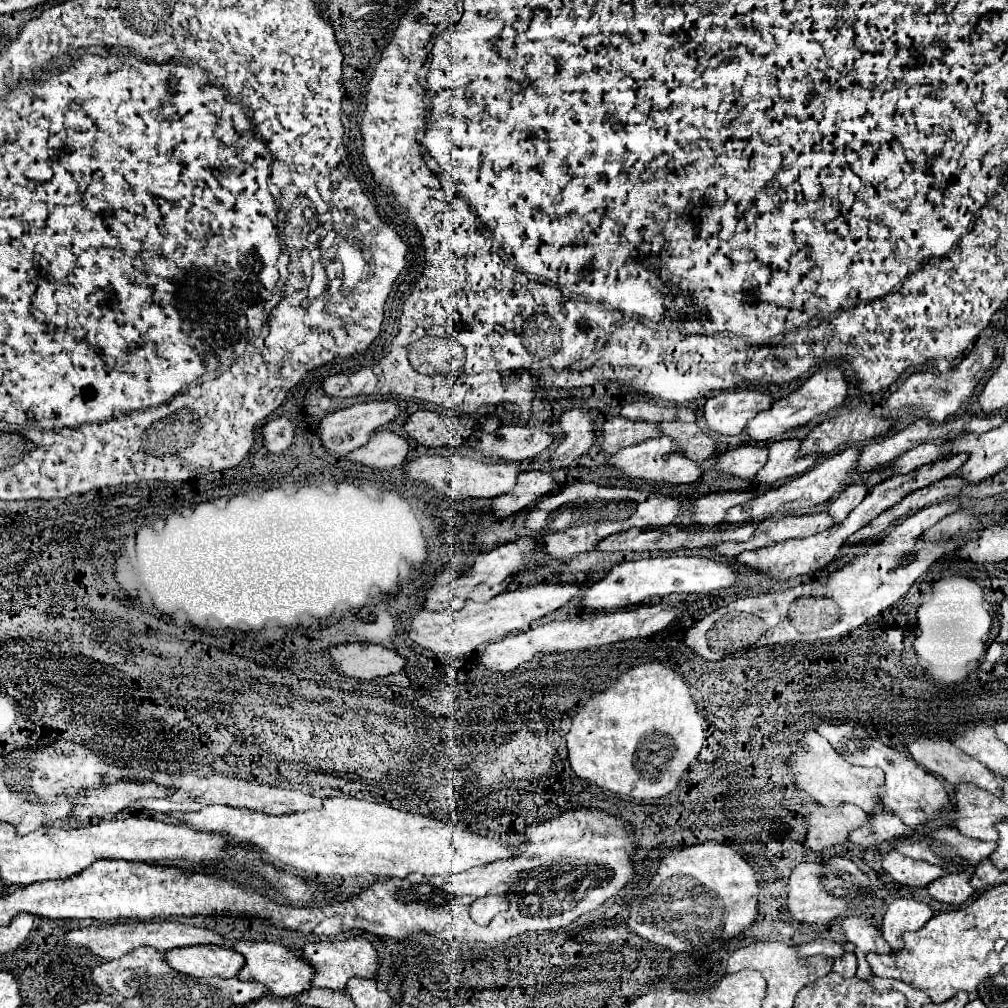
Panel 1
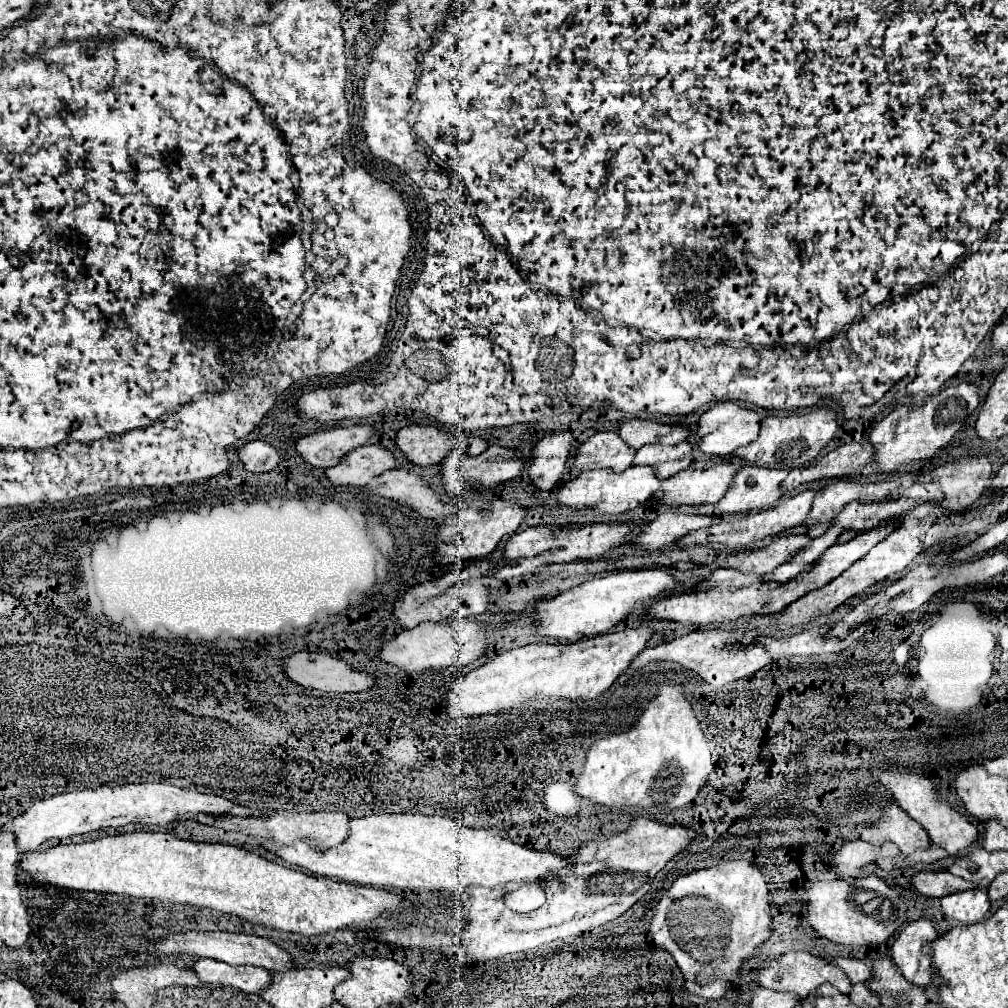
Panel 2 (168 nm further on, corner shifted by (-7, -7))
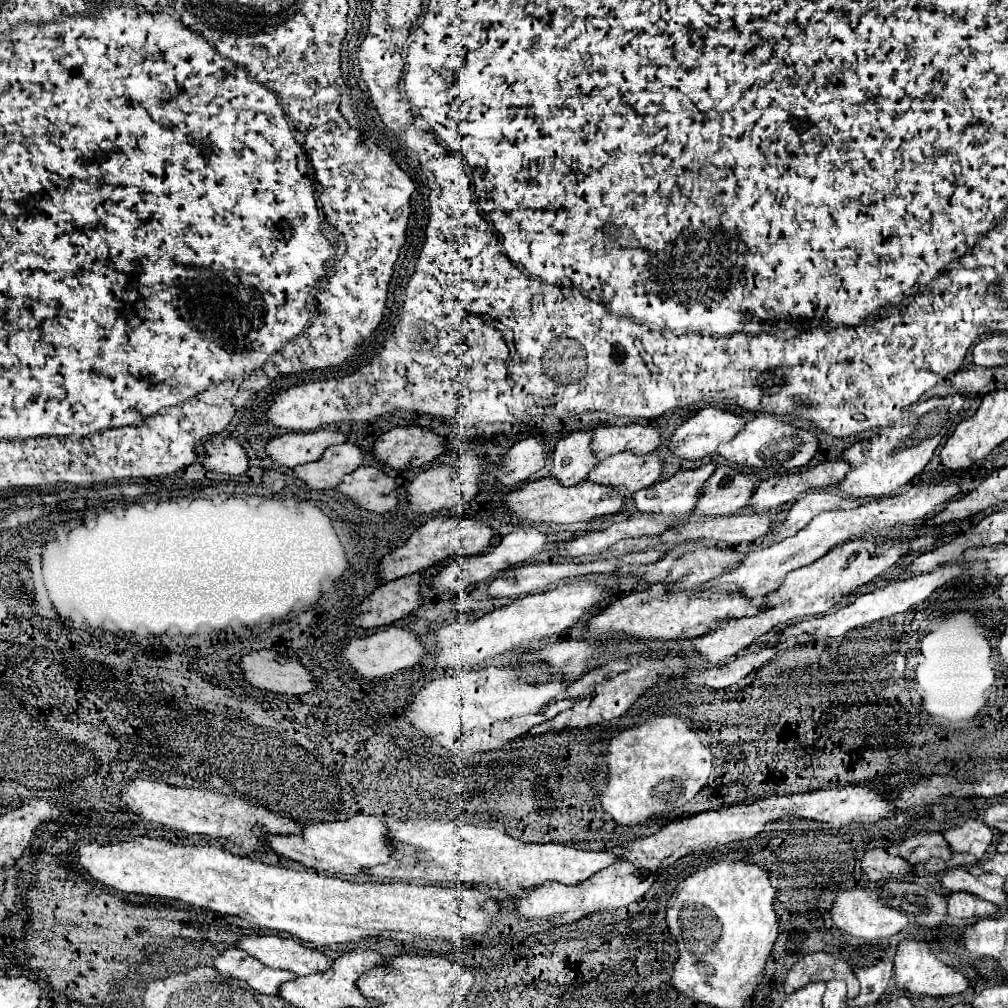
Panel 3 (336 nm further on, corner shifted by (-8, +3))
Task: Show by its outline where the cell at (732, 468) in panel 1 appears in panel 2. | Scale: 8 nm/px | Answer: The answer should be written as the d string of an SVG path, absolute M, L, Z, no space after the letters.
M722 462L706 470L688 468L680 474L664 480L660 500L670 506L678 504L702 504L702 502L720 502L722 494L730 490L730 482L742 464Z

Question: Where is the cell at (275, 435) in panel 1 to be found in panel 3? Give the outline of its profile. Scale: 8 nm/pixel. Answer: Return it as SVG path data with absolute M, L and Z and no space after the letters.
M211 438L203 444L203 458L201 464L209 472L217 474L231 474L231 476L241 476L247 472L247 454L241 448L241 444L233 438Z

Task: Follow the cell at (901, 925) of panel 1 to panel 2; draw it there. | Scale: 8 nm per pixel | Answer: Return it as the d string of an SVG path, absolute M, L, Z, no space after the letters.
M918 916L900 930L892 944L892 960L900 968L902 976L916 986L926 986L932 982L932 960L922 954L920 948L934 938L938 938L934 920L928 916Z

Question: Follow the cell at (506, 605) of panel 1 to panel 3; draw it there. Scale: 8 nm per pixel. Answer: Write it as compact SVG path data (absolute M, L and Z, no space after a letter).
M403 628L379 630L379 632L371 634L371 636L365 636L365 638L359 638L359 640L351 640L349 646L345 646L341 650L341 656L349 662L349 666L361 678L377 678L377 676L385 676L385 674L393 674L393 672L411 668L411 666L415 666L419 662L419 658L423 654L425 654L423 642L411 630L403 630Z

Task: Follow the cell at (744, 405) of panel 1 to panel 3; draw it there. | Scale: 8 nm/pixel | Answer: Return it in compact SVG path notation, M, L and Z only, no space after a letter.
M705 406L671 434L667 448L683 460L701 460L713 454L721 442L731 440L745 422L739 414Z

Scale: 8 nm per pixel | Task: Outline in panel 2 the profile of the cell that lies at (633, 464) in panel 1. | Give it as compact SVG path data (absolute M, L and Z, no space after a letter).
M630 466L628 470L618 474L614 470L588 470L588 472L582 472L578 478L566 482L558 492L558 500L564 506L576 508L576 510L598 508L606 514L618 514L634 508L634 504L654 500L654 496L662 492L660 486L662 486L662 480L658 480L658 476L654 474L654 470L650 470L650 466Z

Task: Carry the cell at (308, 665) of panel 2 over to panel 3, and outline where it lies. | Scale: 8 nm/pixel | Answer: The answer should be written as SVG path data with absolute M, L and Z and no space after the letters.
M259 650L239 660L243 678L257 690L273 694L305 694L315 688L315 678L291 658L277 654L275 650Z

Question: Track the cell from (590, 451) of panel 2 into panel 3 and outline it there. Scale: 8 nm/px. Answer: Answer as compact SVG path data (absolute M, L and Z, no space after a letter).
M571 432L555 444L547 476L557 478L563 486L575 486L585 480L595 464L597 458L591 452L591 432Z

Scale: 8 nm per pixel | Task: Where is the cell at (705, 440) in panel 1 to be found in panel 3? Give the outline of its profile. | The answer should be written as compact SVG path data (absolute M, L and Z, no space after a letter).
M619 452L611 458L599 462L589 474L587 480L595 484L607 484L619 488L625 498L635 494L641 488L647 488L657 482L663 462L657 452L645 456L635 456L631 452Z

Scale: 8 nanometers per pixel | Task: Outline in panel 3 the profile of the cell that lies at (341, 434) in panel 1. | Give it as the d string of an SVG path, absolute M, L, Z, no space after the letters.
M317 430L317 432L287 432L283 436L271 438L265 446L265 456L277 466L297 466L309 464L321 458L325 448L333 444L343 444L345 434L337 430Z

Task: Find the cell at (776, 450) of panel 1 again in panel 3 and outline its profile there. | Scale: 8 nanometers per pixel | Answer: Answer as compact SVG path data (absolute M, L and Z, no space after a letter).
M719 466L713 476L707 480L707 486L703 486L703 492L697 500L697 506L693 510L695 516L723 516L723 514L737 514L739 510L747 508L747 500L751 498L755 486L759 484L759 478L753 474L743 474L741 470L735 470L731 466Z

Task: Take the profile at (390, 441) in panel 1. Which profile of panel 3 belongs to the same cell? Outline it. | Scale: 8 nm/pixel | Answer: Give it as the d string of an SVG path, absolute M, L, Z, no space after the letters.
M345 442L339 446L329 446L319 460L295 466L293 472L309 488L323 490L327 488L327 484L329 488L339 484L339 480L351 474L357 466L361 466L361 462L363 462L361 448L351 442Z

